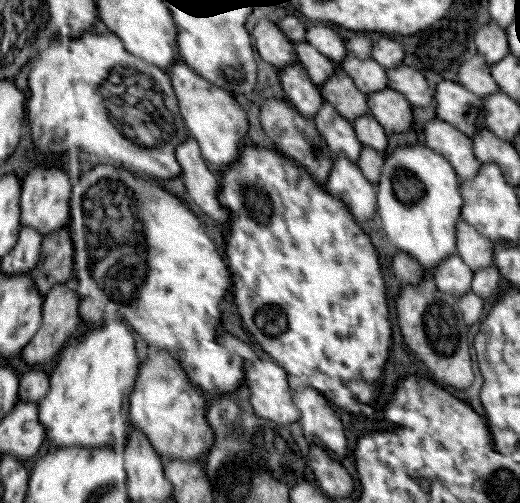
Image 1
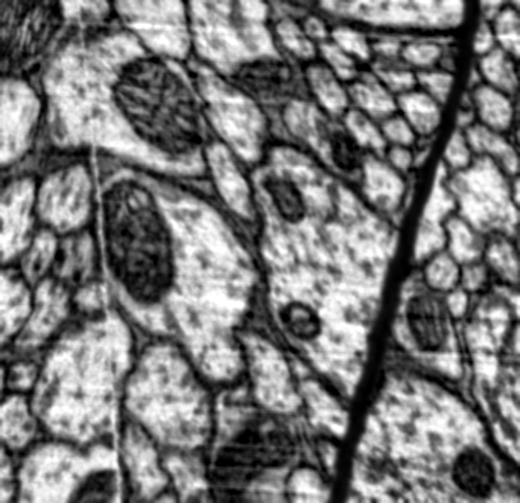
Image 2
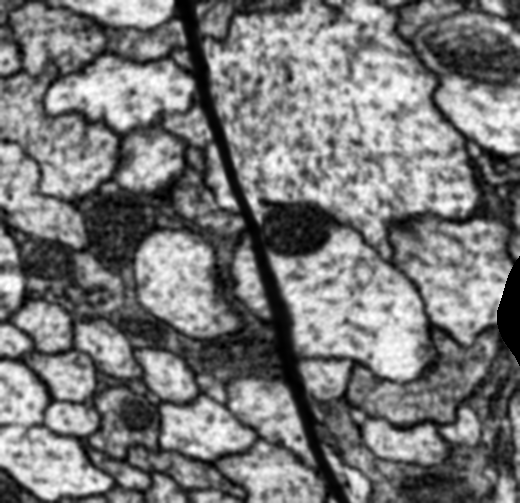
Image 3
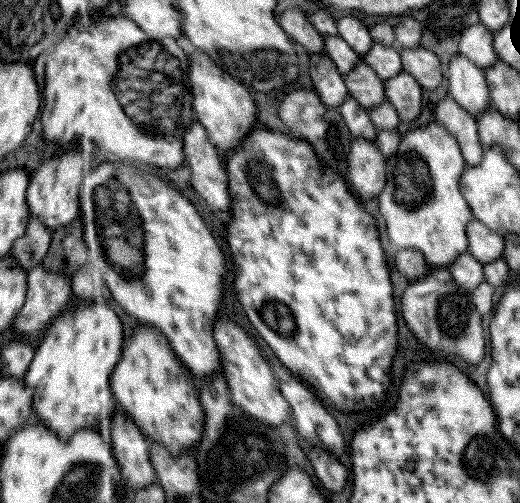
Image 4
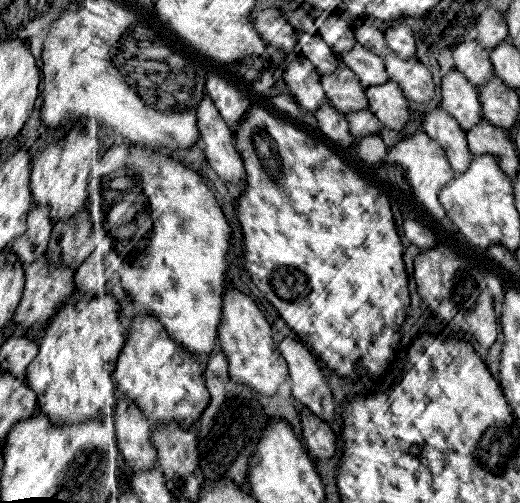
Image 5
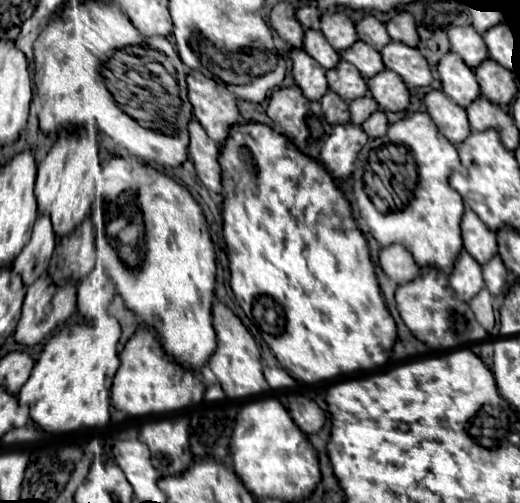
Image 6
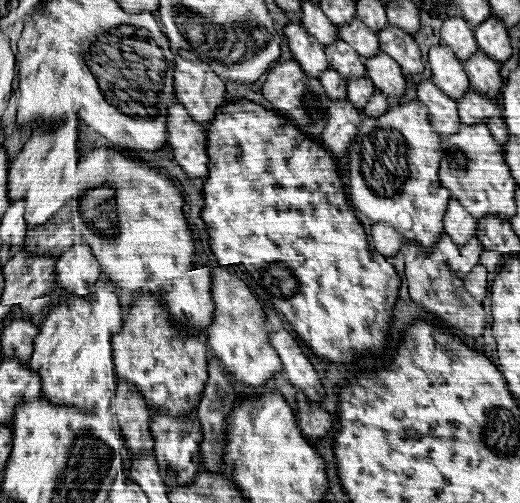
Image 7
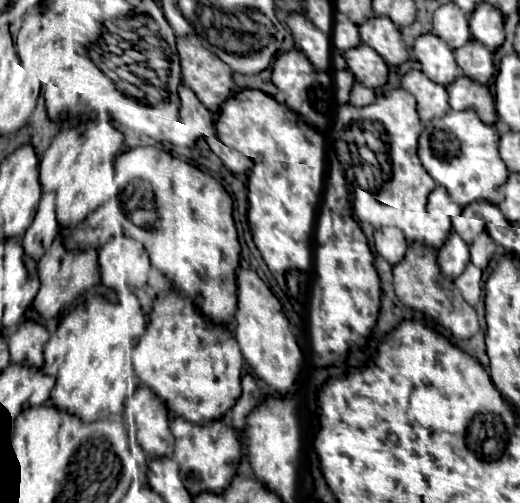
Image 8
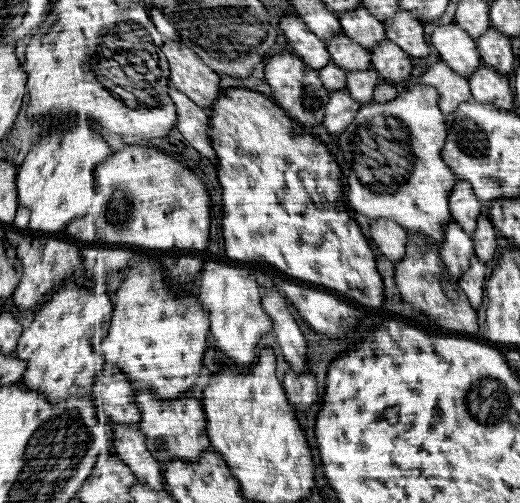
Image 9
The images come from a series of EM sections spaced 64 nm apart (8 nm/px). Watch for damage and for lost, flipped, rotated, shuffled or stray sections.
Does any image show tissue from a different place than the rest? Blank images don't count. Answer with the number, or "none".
3

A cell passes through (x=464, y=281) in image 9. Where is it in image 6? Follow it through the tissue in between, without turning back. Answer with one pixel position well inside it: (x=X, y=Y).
(x=483, y=307)

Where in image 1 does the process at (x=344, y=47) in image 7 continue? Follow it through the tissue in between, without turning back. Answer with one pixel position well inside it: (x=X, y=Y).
(x=338, y=90)

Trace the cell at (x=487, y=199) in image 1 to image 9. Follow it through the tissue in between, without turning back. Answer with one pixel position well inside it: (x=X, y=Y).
(x=486, y=146)

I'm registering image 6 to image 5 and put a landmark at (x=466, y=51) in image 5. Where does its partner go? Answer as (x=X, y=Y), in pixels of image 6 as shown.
(x=462, y=43)

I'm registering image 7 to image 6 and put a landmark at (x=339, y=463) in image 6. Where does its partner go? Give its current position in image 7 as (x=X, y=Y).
(x=348, y=482)

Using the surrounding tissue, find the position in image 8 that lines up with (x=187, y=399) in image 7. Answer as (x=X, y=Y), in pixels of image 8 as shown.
(x=218, y=410)

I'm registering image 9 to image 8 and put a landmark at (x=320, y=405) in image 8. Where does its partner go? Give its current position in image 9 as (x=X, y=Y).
(x=328, y=392)

